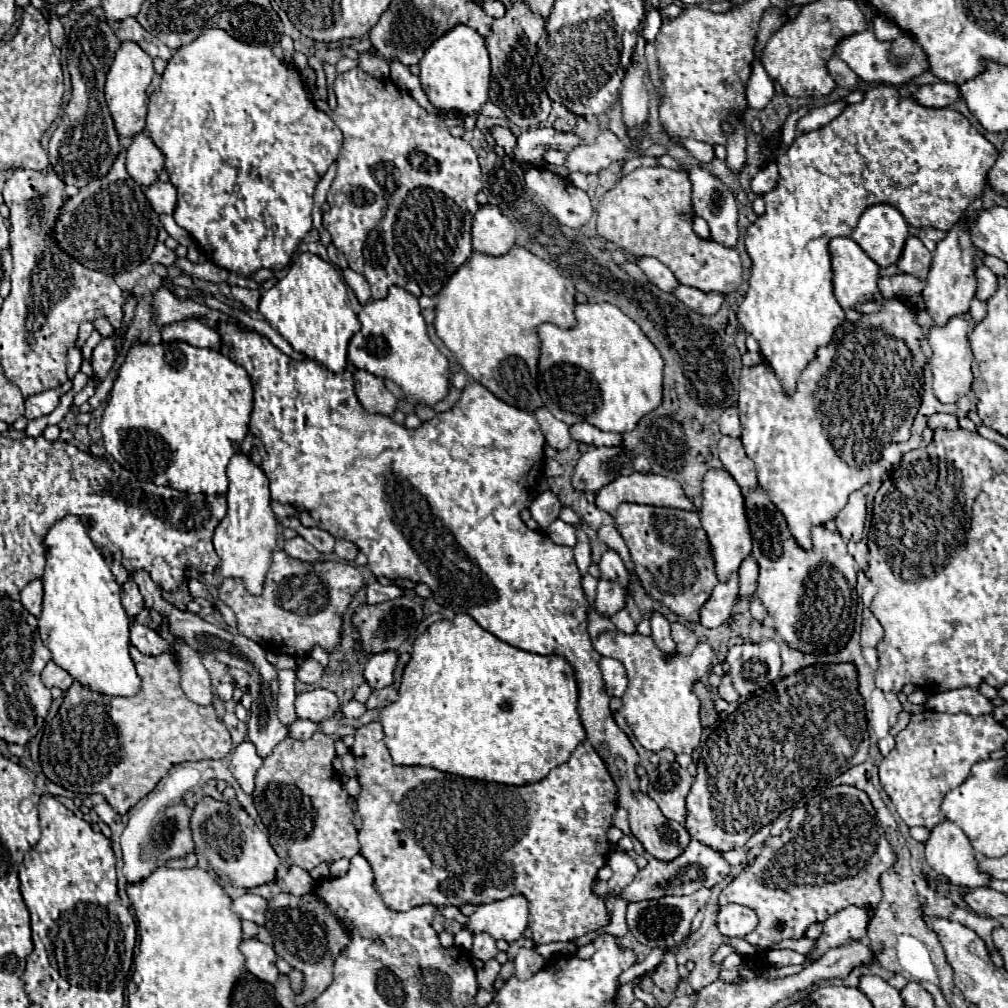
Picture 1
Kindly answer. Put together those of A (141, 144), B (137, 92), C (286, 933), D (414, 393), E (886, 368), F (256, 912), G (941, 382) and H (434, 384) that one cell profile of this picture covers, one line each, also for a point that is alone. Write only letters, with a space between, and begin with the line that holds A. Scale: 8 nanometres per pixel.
A
B
C
D H
E
F
G

